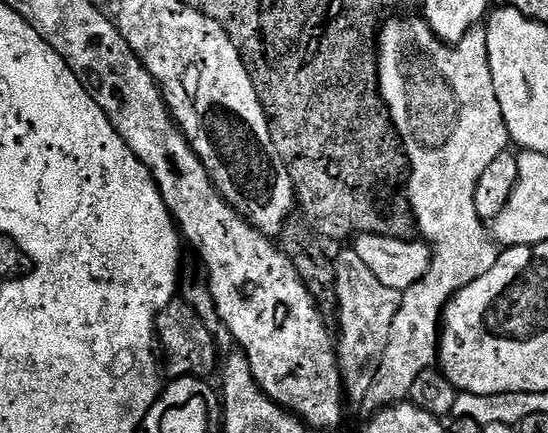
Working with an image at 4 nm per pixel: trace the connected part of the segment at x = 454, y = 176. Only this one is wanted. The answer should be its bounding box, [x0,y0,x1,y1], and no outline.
[366,17,509,409]

